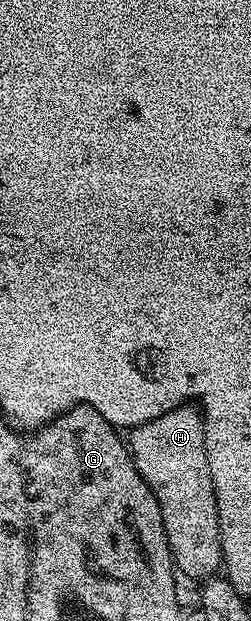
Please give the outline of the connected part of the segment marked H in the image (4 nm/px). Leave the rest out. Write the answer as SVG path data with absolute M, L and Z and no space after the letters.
M185 403L178 408L164 412L162 416L149 418L146 423L135 425L130 429L131 433L127 434L126 443L129 452L136 460L137 467L141 471L146 471L145 480L159 499L175 568L182 575L184 573L200 581L213 576L221 568L223 553L215 491L210 475L208 452L205 447L204 417L202 413L198 413L196 408L198 407Z

